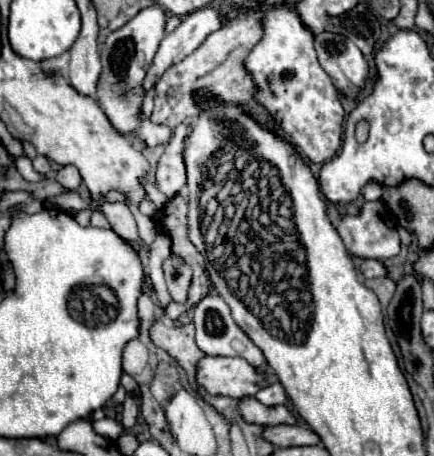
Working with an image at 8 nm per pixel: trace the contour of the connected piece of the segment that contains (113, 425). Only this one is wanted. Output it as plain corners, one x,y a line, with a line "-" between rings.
113,418
97,420
97,422
93,424
93,428
97,430
97,434
101,434
101,436
105,436
105,438
109,438
109,440
117,440
117,438
123,434
123,426
121,426
117,420
113,420

